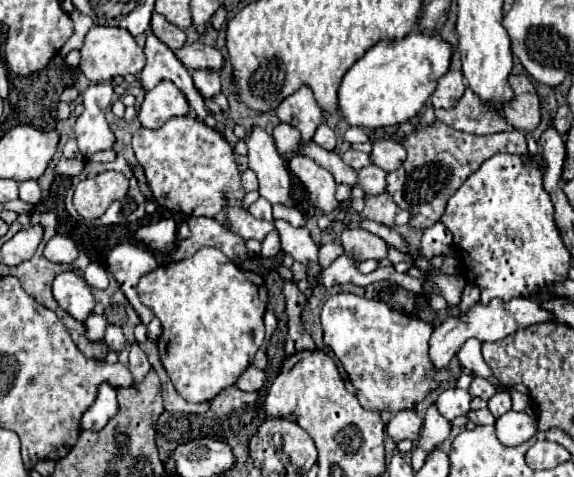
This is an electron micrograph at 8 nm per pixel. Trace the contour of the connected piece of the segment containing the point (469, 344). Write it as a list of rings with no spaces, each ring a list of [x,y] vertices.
[[[475,338],[467,340],[465,346],[459,350],[457,358],[459,358],[459,362],[461,362],[465,368],[469,368],[475,376],[487,378],[493,386],[503,386],[503,384],[491,374],[491,368],[483,362],[483,358],[481,358],[481,342],[479,342],[479,340],[475,340]]]

